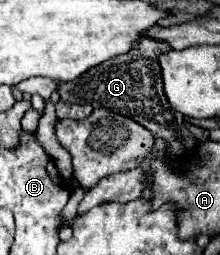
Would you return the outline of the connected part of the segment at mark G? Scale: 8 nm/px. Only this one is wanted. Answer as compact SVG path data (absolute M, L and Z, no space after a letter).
M139 39L135 49L131 49L129 53L113 57L97 67L91 67L87 73L83 73L75 81L59 83L59 81L49 81L43 77L33 77L33 79L21 81L17 87L23 93L31 93L31 95L37 93L45 101L51 97L53 91L59 91L63 101L91 105L91 107L105 107L109 111L127 115L133 121L137 121L139 125L143 125L145 129L149 129L153 133L153 137L163 137L167 143L167 149L171 149L171 153L177 153L177 157L179 157L183 153L191 153L195 139L187 131L183 115L169 105L169 101L163 93L163 79L161 79L161 67L159 67L157 57L161 53L165 53L167 49L169 49L167 45L161 45L153 39L143 39L143 41Z

